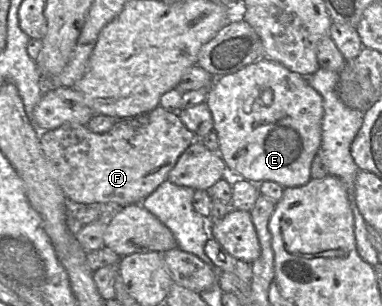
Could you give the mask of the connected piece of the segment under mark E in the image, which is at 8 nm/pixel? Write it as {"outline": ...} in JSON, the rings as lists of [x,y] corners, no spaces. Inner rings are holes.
{"outline":[[[261,58],[235,73],[215,77],[205,102],[212,115],[213,129],[217,133],[219,154],[228,169],[229,176],[236,177],[236,179],[245,179],[254,184],[259,184],[263,181],[273,181],[280,184],[283,188],[300,187],[309,182],[311,179],[312,161],[321,146],[324,108],[321,95],[308,83],[306,77],[290,71],[278,62]]]}

